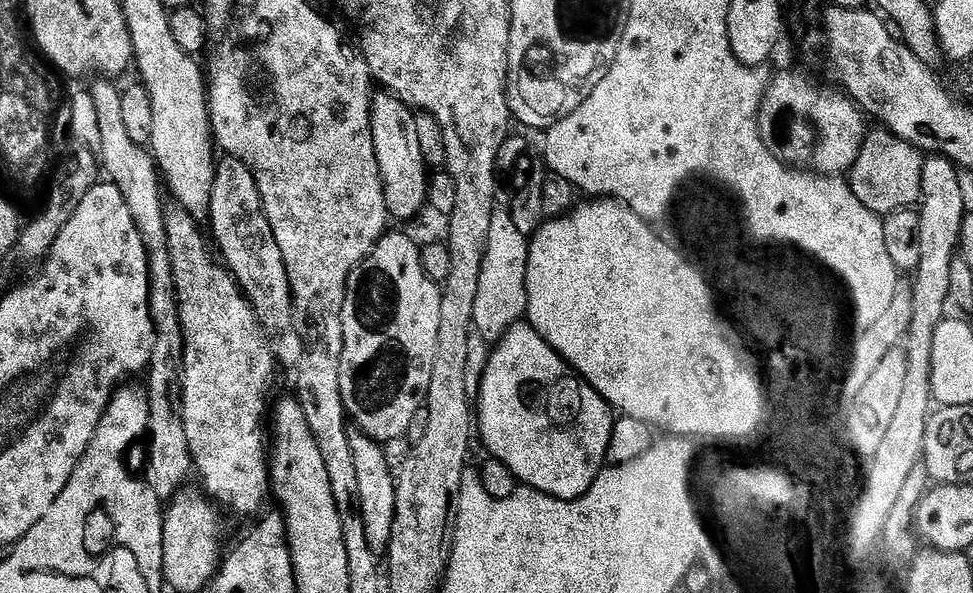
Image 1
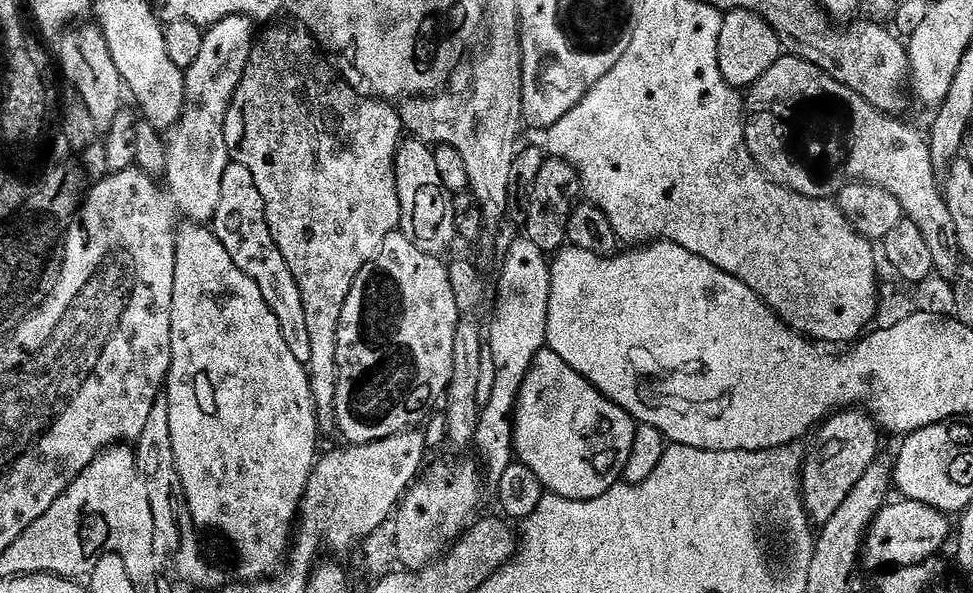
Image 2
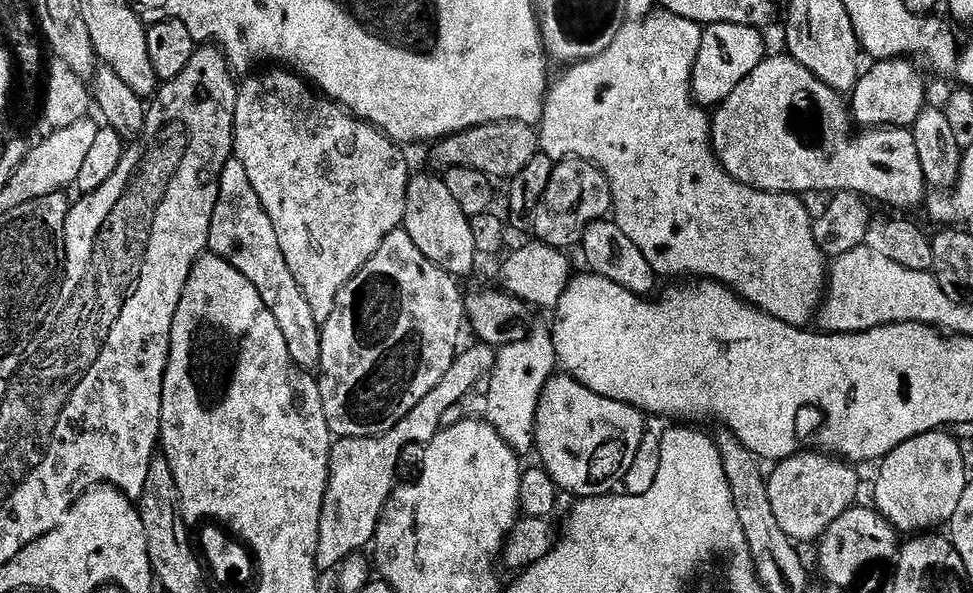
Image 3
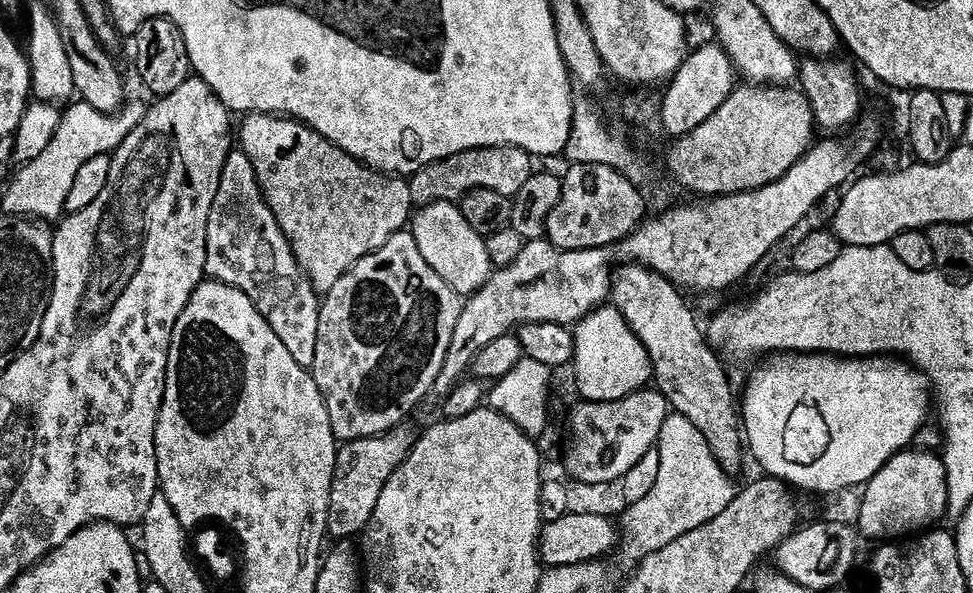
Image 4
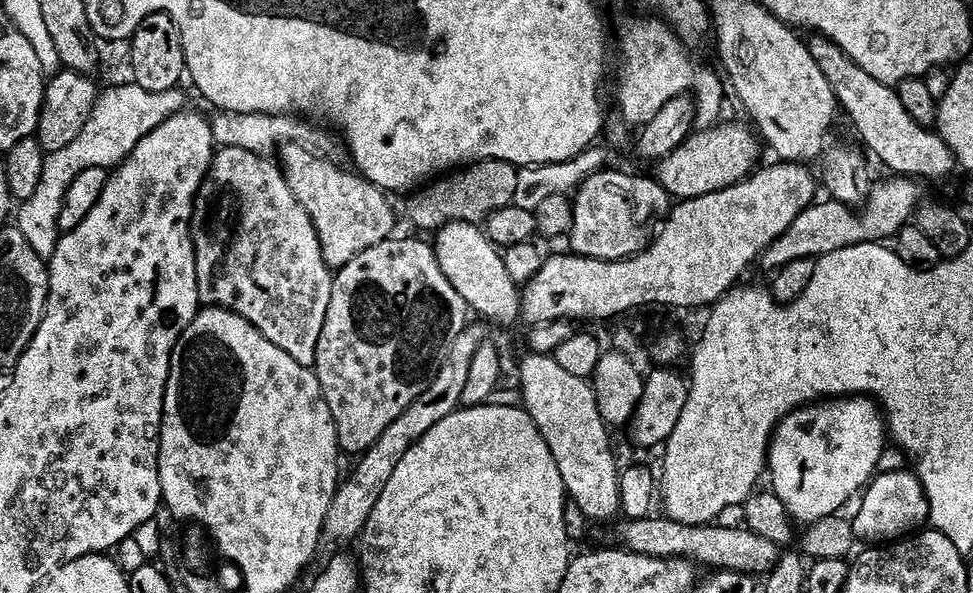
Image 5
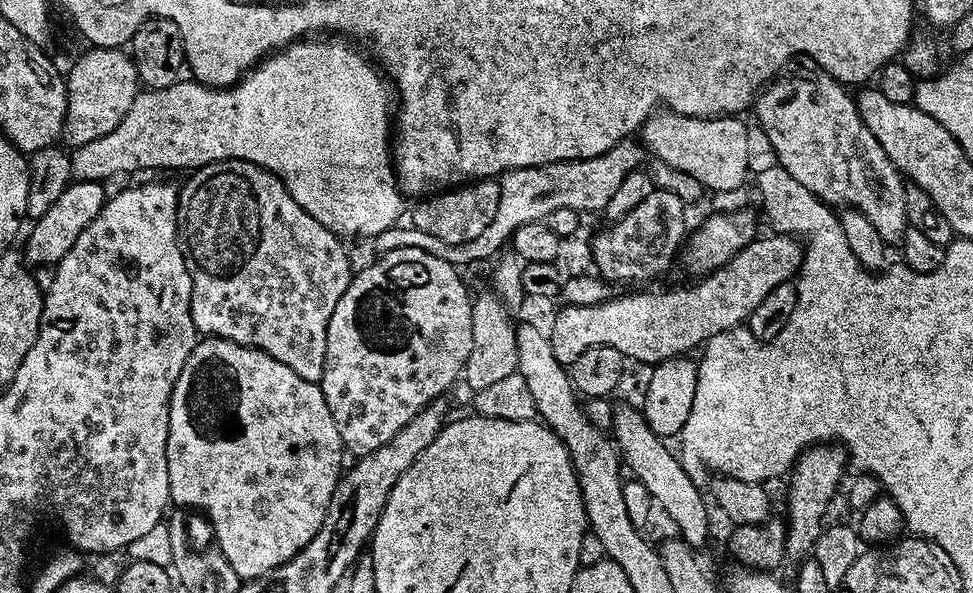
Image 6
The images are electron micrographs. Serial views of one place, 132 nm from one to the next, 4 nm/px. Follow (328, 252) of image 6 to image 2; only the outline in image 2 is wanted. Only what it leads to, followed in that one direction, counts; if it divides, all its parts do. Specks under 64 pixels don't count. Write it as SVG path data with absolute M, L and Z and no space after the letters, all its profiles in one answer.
M231 162L226 166L212 229L218 242L228 248L230 258L234 258L234 266L238 266L246 278L254 278L258 290L262 290L262 298L266 298L266 306L274 310L274 318L278 318L278 326L282 326L282 338L286 338L286 346L290 346L298 362L307 366L310 362L310 334L306 331L302 294L298 290L298 282L294 282L294 274L290 274L290 266L286 266L286 258L282 258L270 234L270 226L264 217L264 203L258 194L258 186L254 186L254 176L250 170L246 170L246 166Z

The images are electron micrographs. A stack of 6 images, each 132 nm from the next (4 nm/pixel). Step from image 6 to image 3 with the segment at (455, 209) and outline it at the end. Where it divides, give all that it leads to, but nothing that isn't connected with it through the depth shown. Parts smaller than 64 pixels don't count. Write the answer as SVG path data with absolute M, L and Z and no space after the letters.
M483 124L465 132L458 132L449 136L447 140L437 140L431 145L432 153L428 156L428 164L433 173L443 174L452 168L478 170L482 174L491 176L493 181L515 181L536 155L541 153L540 134L530 124Z

